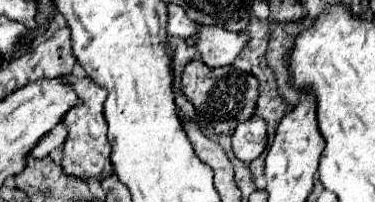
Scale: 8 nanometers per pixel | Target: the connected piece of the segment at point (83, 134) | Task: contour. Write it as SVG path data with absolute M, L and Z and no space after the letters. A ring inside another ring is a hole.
M66 74L62 76L62 80L66 84L70 84L76 92L76 96L82 100L82 104L74 106L64 118L62 124L68 130L68 138L66 144L62 146L64 158L62 158L62 168L66 174L70 176L82 176L82 178L104 178L112 172L112 164L110 164L110 142L106 136L106 118L102 116L102 104L106 100L106 90L98 88L98 84L94 84L88 76L86 78L76 78L74 74Z

